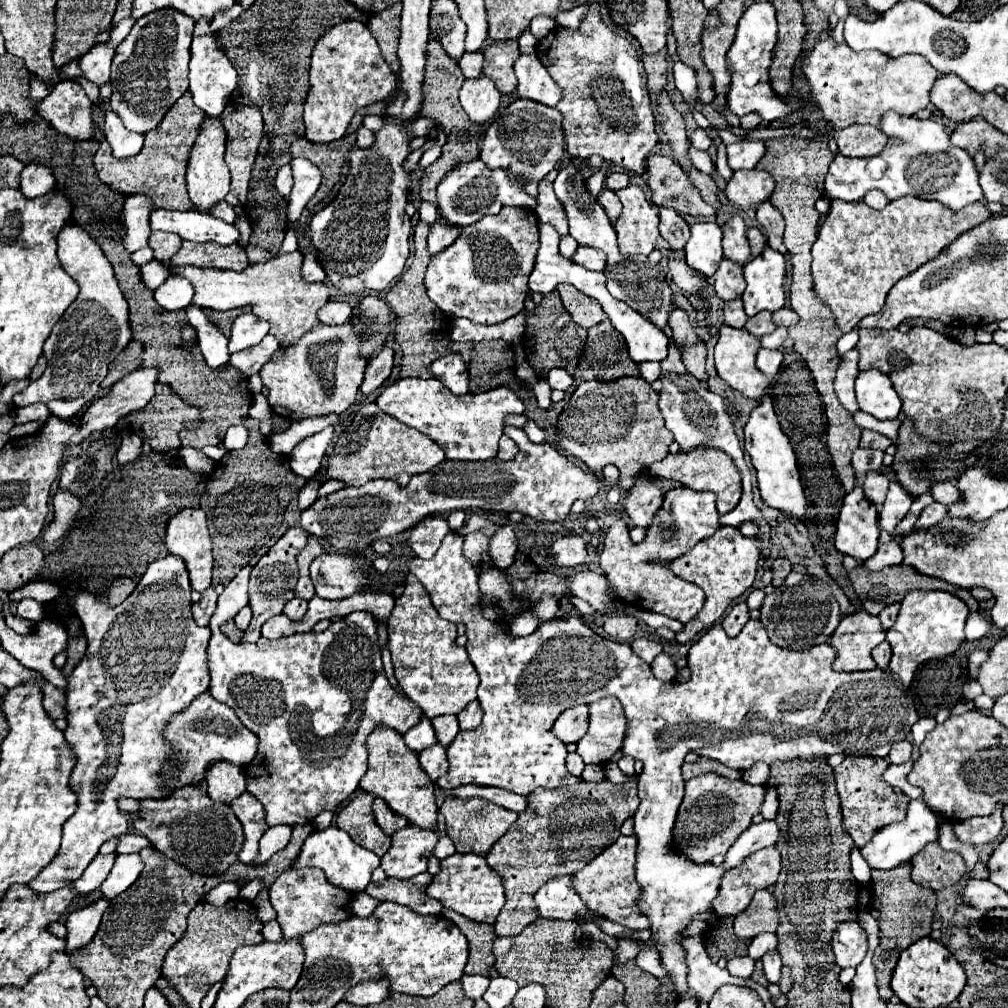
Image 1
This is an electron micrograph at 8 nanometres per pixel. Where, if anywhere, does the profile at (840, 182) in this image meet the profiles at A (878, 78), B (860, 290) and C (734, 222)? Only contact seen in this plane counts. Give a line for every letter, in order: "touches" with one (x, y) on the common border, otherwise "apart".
A: touches (893, 110)
B: touches (936, 200)
C: apart

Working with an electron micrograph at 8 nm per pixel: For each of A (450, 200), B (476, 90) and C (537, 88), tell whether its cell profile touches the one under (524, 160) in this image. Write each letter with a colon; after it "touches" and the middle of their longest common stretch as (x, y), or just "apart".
A: touches (510, 175)
B: touches (492, 118)
C: touches (535, 101)

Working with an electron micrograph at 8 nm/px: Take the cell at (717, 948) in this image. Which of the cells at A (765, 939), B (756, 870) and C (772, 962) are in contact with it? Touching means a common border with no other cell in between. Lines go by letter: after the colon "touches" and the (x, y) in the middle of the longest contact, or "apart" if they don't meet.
A: touches (747, 947)
B: touches (726, 915)
C: apart

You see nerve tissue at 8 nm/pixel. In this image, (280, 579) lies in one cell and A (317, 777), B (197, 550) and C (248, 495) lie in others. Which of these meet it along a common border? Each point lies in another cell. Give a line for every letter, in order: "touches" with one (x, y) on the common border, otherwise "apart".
A: touches (250, 642)
B: apart
C: touches (268, 550)

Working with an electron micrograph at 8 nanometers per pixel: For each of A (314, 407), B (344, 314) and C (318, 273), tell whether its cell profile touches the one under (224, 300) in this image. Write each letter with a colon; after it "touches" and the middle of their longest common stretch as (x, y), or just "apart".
A: touches (301, 335)
B: touches (319, 309)
C: touches (303, 277)

